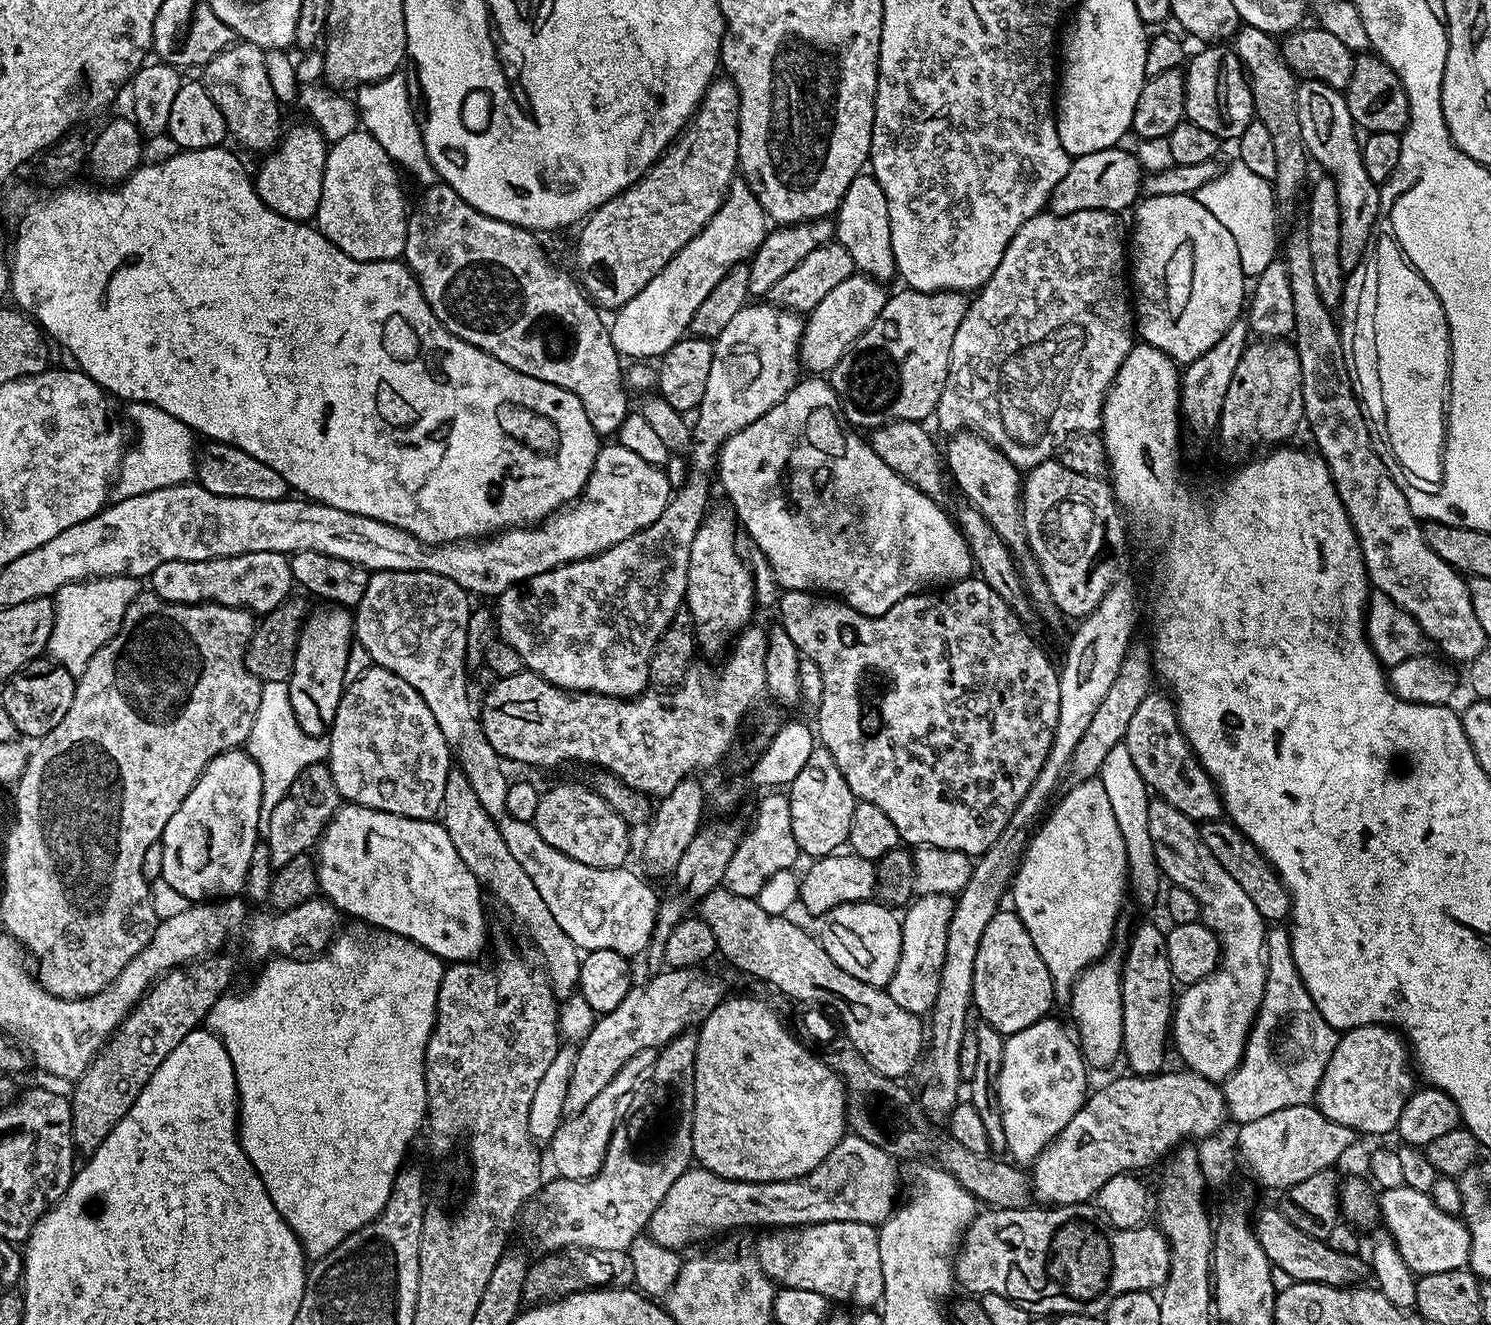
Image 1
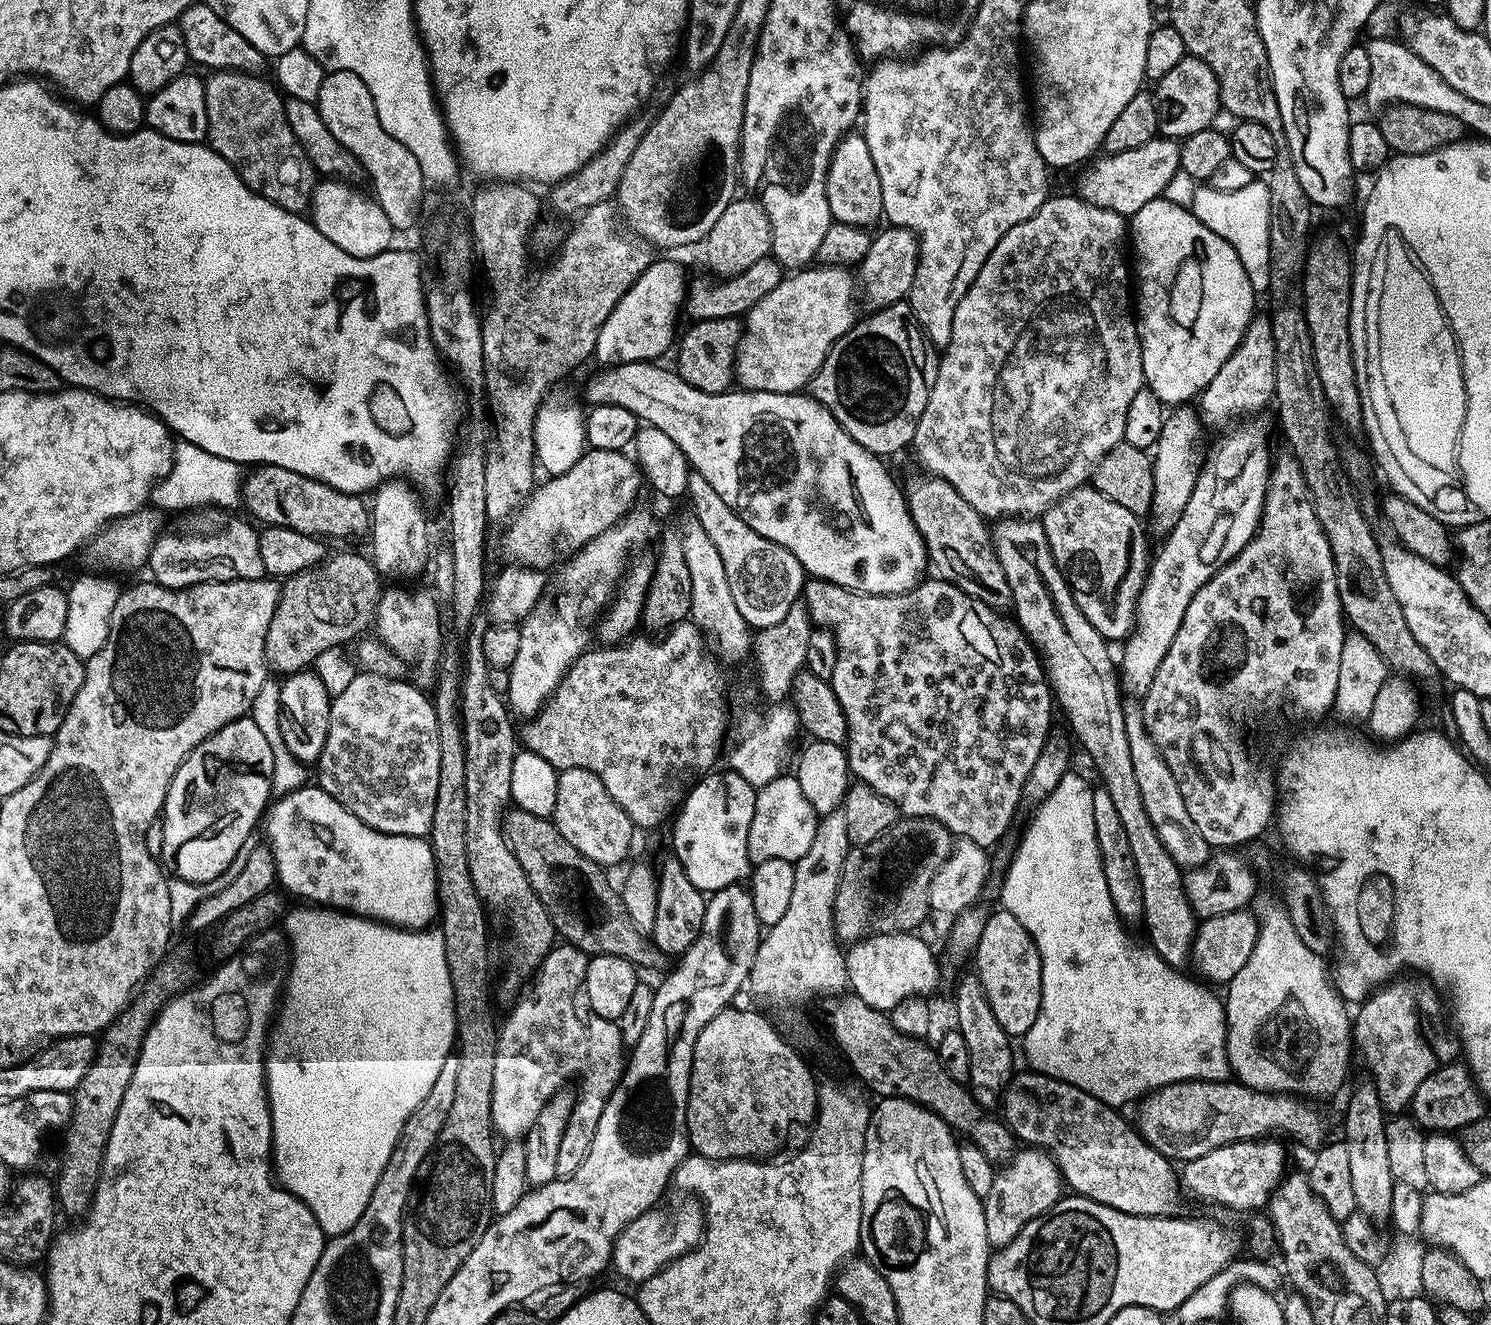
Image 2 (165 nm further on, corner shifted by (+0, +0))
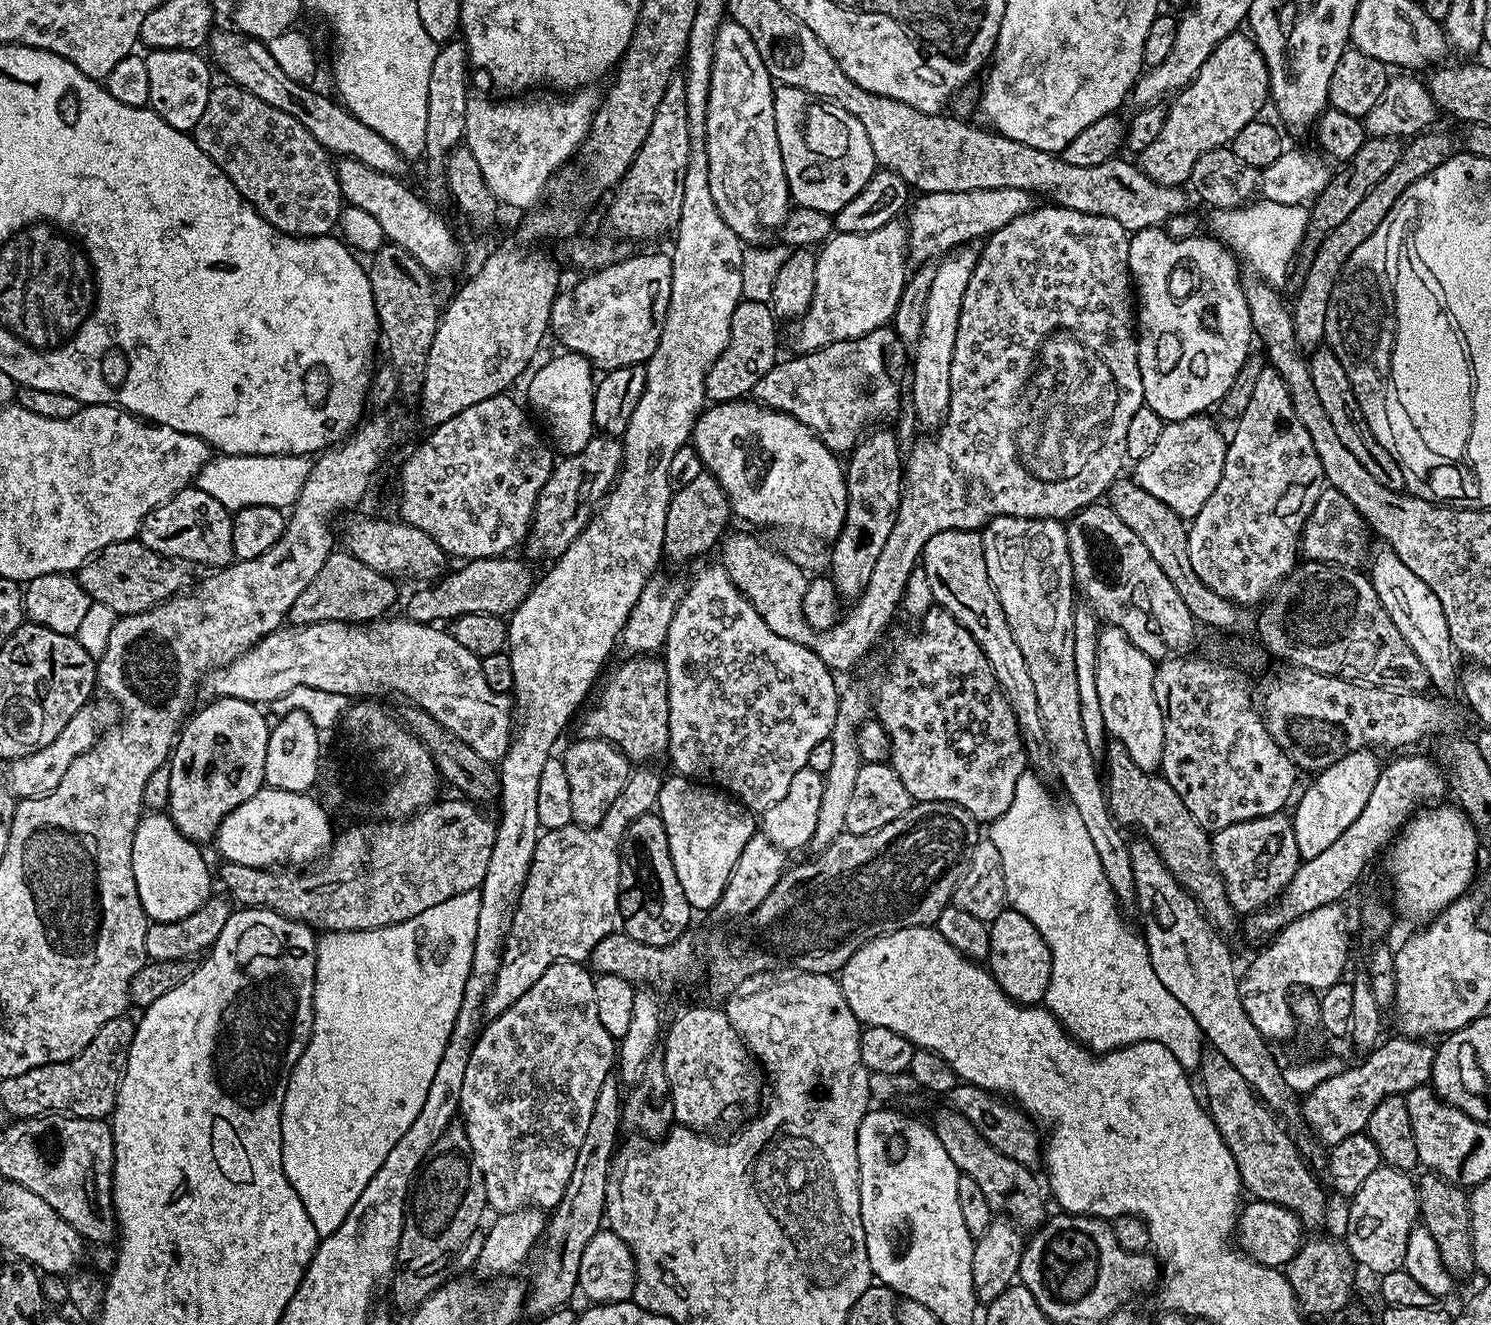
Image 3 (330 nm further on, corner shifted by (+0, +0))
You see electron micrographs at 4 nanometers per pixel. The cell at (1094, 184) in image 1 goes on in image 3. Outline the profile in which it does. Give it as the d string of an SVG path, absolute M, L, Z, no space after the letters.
M1237 30L1229 34L1210 54L1210 58L1202 62L1202 70L1198 70L1198 74L1188 83L1188 87L1181 88L1175 93L1171 101L1172 106L1167 107L1165 124L1158 131L1154 142L1138 154L1138 167L1147 176L1154 178L1154 182L1171 188L1187 185L1192 178L1194 162L1198 162L1198 158L1206 154L1206 150L1231 145L1238 130L1242 130L1242 126L1246 126L1251 120L1257 119L1263 113L1260 111L1263 110L1264 103L1266 105L1269 103L1268 67L1258 50L1256 41L1251 35L1244 33L1243 36L1242 33L1243 31Z

